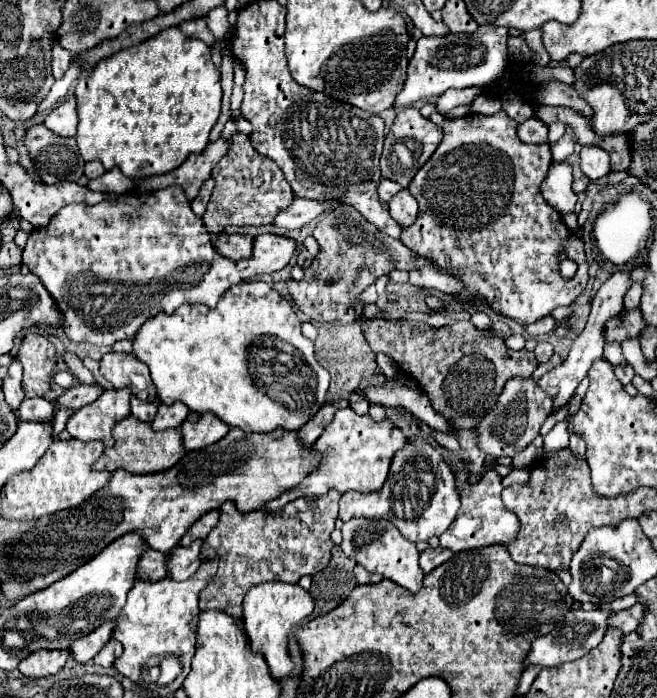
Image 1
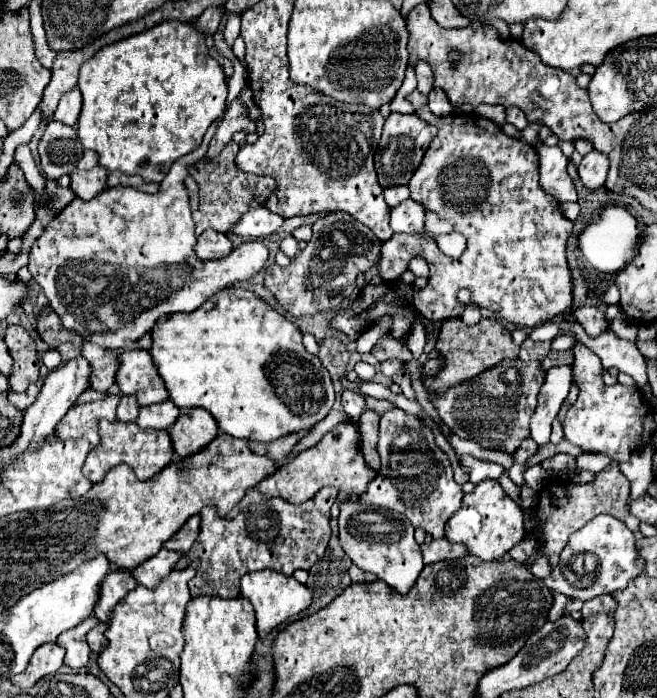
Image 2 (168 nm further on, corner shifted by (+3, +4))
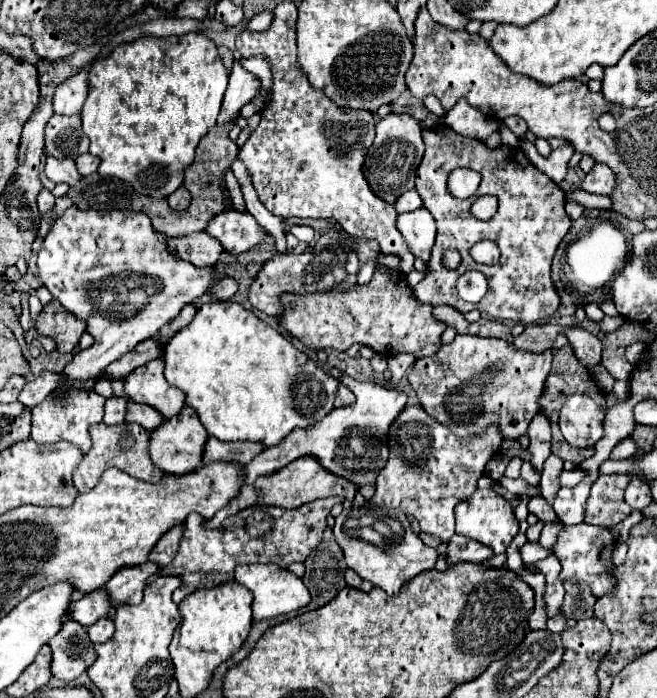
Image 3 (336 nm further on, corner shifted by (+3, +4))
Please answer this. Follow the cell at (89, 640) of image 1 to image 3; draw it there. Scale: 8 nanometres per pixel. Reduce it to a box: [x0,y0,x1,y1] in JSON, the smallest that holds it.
[49,621,95,681]

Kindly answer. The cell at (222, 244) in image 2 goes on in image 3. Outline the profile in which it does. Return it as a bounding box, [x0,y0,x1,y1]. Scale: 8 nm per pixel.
[169,233,223,267]

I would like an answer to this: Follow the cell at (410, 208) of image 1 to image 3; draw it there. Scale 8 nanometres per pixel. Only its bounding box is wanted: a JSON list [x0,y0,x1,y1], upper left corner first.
[397,207,437,263]

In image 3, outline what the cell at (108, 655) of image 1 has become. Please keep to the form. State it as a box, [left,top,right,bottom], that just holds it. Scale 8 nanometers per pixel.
[87,617,115,643]

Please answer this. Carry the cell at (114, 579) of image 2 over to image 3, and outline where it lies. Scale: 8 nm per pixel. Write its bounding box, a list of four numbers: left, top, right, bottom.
[69,589,113,627]

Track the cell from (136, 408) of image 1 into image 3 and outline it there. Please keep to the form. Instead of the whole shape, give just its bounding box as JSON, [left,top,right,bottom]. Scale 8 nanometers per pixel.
[103,397,127,425]

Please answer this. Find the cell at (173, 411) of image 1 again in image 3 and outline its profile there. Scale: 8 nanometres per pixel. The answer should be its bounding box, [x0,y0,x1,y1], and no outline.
[125,403,165,431]

